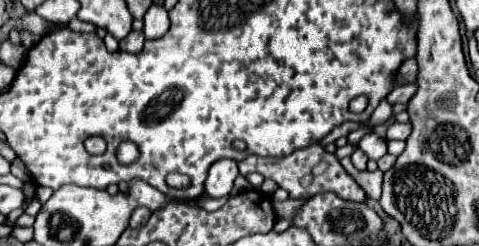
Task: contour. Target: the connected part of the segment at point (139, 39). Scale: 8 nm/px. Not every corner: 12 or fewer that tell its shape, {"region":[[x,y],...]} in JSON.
{"region":[[131,31],[119,42],[119,48],[129,53],[143,49],[143,31]]}

